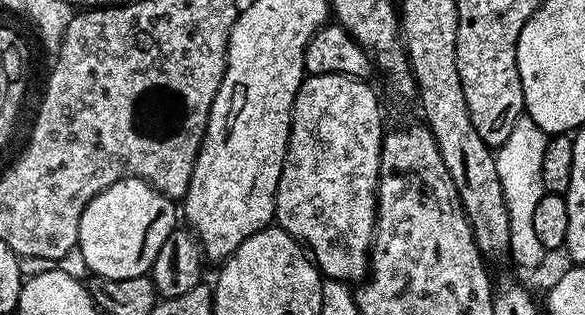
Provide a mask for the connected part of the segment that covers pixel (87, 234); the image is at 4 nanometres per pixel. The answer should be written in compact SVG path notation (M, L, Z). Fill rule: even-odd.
M127 176L123 180L113 182L101 194L97 194L85 206L81 214L78 248L87 263L88 273L105 278L137 278L150 273L153 262L157 258L157 250L165 246L165 238L177 227L177 204L165 194L158 192L154 186L135 176Z

